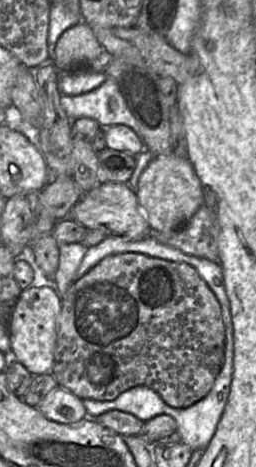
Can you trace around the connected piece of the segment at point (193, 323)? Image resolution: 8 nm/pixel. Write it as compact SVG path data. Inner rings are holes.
M140 253L115 254L103 258L77 279L61 297L52 374L60 387L72 392L80 399L112 401L133 387L147 386L154 390L167 405L173 408L187 408L204 398L212 388L224 364L225 344L225 325L221 306L195 268L186 263L168 261Z

